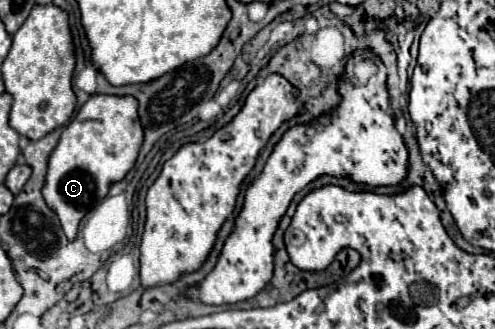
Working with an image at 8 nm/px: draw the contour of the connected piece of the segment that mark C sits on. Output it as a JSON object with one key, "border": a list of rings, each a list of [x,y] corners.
{"border":[[[91,95],[75,119],[63,129],[57,147],[49,157],[43,197],[55,209],[69,239],[75,239],[83,215],[99,203],[115,181],[121,181],[135,165],[143,143],[143,127],[137,115],[137,99],[131,95]]]}

